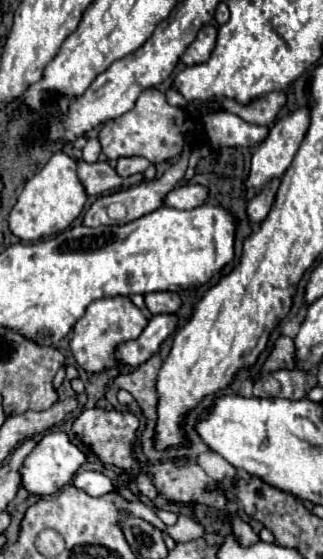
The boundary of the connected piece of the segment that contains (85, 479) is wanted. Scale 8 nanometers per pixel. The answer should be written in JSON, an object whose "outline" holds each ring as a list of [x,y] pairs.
{"outline":[[[81,471],[75,475],[73,483],[75,483],[75,487],[83,489],[85,493],[89,493],[93,497],[101,497],[105,493],[115,491],[111,481],[103,473],[97,473],[97,471]]]}

